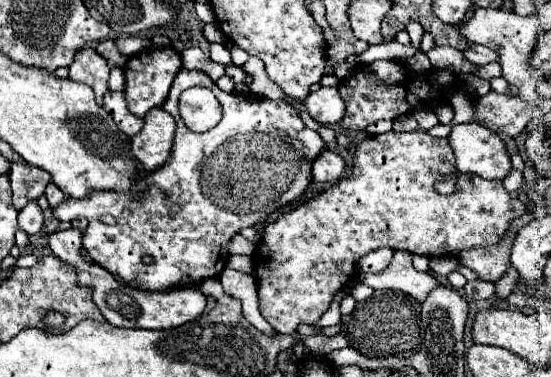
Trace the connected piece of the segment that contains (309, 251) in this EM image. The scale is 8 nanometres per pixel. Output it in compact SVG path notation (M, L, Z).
M387 132L387 134L379 134L379 136L367 136L363 142L357 144L357 150L355 150L355 156L353 156L353 166L351 166L351 172L345 174L341 180L337 180L331 188L323 190L319 196L315 198L309 198L307 202L295 206L293 210L289 212L283 212L277 220L269 222L265 226L265 232L263 232L263 238L259 240L259 244L255 246L255 252L251 254L251 260L255 264L255 280L257 280L257 288L259 288L259 310L263 314L263 318L281 334L297 334L297 324L315 324L321 314L329 308L331 300L333 300L333 294L341 288L341 286L347 286L355 280L359 280L359 270L357 270L357 260L361 256L365 256L367 252L371 250L377 250L377 248L383 248L383 246L389 246L393 250L407 250L411 254L421 254L421 256L429 256L429 258L439 258L439 256L455 256L457 252L461 250L469 250L469 248L475 248L475 246L491 246L495 242L499 242L505 234L505 230L509 228L509 222L513 218L519 218L525 214L525 206L521 200L513 200L509 196L509 192L503 188L503 182L501 180L485 180L481 176L475 176L475 174L459 174L459 190L451 196L439 196L433 188L433 184L443 178L443 176L449 176L455 172L455 154L451 150L451 146L447 146L447 138L433 138L433 136L419 136L417 132L403 132L403 134L397 134L395 132Z

